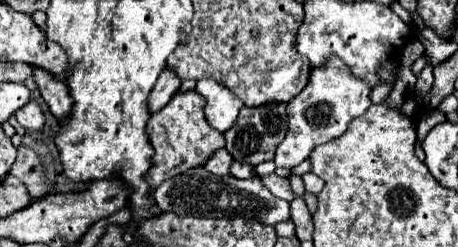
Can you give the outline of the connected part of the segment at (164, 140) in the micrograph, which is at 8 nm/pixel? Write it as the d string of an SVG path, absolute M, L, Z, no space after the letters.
M195 91L175 93L175 97L159 113L151 115L147 125L147 135L155 149L153 167L147 171L147 183L151 185L151 193L165 179L171 179L193 167L203 167L209 161L211 153L225 147L223 135L217 129L211 129L211 125L207 125L207 119L203 117L203 107L205 101Z

